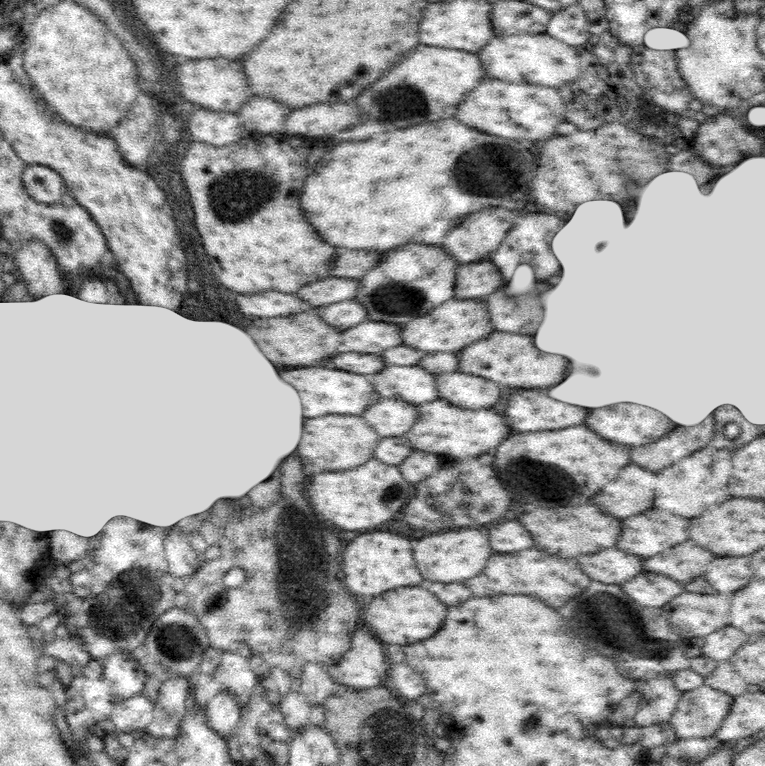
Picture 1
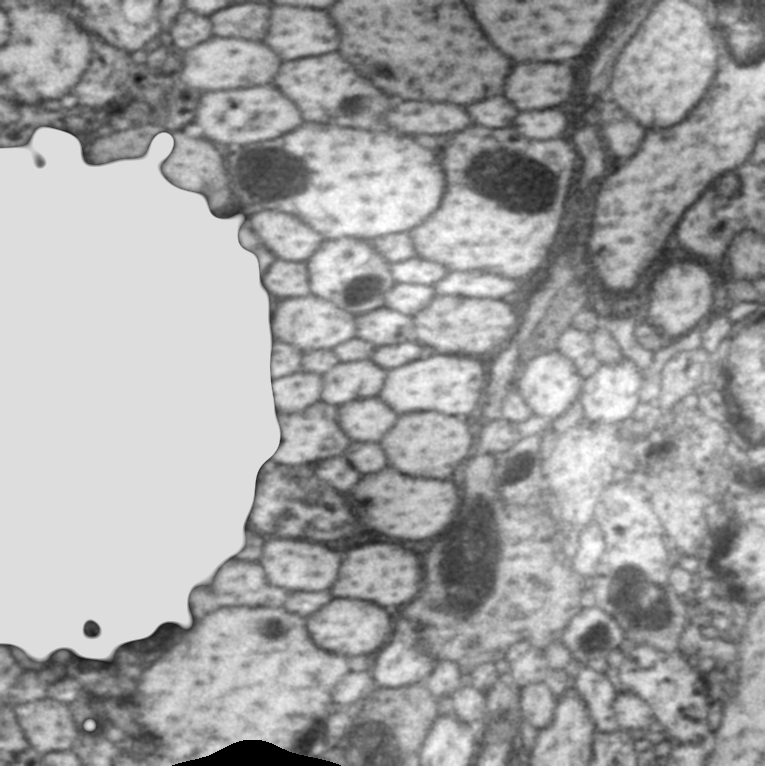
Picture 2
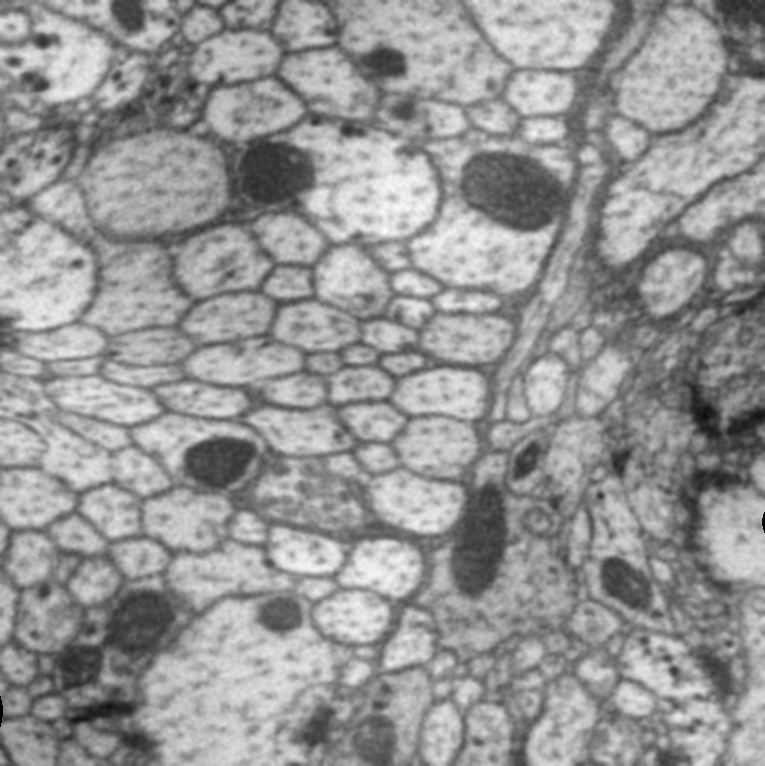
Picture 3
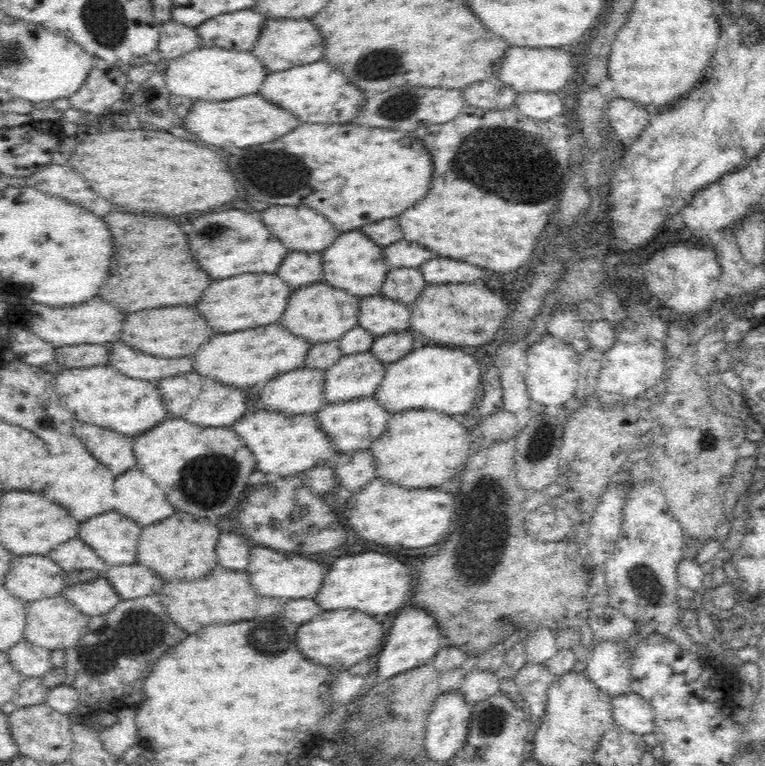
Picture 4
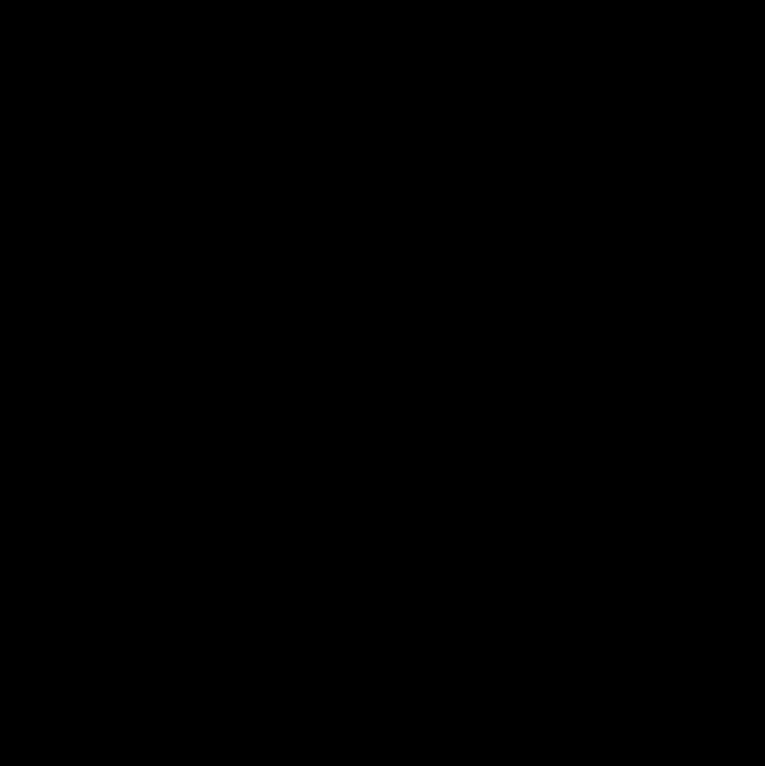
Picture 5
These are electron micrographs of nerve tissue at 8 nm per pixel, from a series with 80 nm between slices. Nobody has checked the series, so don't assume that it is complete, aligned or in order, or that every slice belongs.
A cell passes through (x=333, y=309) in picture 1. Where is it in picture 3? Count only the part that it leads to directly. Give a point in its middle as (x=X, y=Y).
(x=408, y=312)

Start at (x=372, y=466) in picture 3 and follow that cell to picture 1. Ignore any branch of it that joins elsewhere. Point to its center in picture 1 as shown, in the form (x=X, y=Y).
(x=393, y=451)

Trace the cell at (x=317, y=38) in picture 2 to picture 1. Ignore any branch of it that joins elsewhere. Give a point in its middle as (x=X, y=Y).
(x=465, y=25)

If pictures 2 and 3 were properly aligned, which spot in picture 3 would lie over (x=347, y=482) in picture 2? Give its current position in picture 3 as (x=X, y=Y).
(x=361, y=476)

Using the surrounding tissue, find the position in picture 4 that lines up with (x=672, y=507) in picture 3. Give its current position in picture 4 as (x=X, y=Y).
(x=718, y=508)

